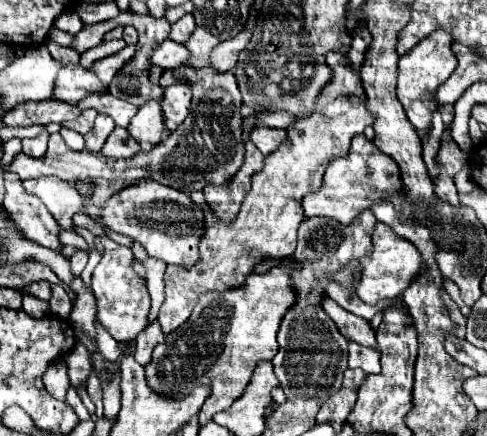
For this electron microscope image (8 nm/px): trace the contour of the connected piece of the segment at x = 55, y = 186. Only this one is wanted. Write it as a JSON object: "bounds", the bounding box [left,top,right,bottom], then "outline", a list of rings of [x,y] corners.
{"bounds":[23,178,85,228],"outline":[[[35,178],[35,180],[23,180],[23,188],[37,196],[53,214],[57,224],[61,228],[71,228],[71,216],[75,212],[81,212],[85,206],[79,198],[79,192],[65,180],[59,178]]]}

